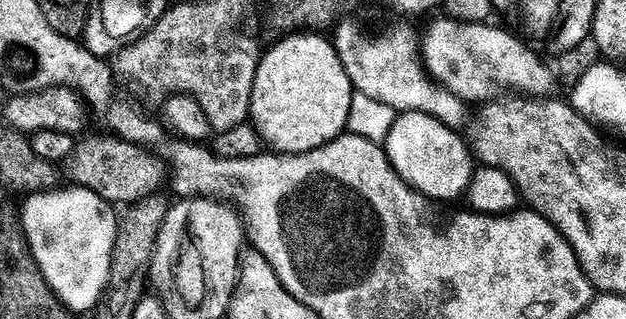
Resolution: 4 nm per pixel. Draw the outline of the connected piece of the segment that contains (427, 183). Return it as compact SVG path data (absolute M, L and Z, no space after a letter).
M404 112L392 126L384 147L391 166L404 183L431 201L442 202L438 200L461 197L476 171L476 160L471 149L458 136L461 135L455 129L444 126L428 114Z

